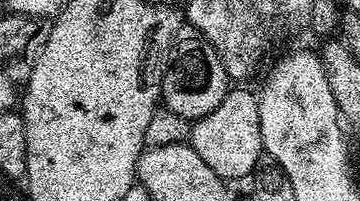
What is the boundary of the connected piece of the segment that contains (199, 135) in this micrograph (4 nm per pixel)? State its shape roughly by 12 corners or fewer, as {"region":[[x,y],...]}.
{"region":[[231,86],[190,124],[216,177],[253,176],[264,155],[258,97]]}

